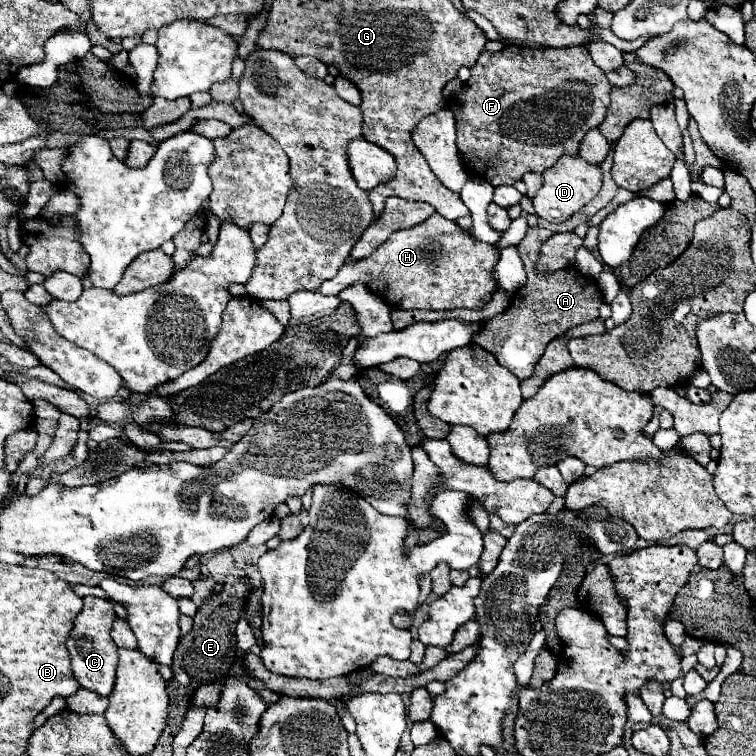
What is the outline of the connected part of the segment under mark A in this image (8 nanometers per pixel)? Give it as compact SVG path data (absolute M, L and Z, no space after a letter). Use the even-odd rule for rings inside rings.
M529 228L525 238L519 242L519 254L523 256L527 282L513 294L513 300L507 310L485 322L479 334L471 338L471 344L479 344L483 350L491 352L501 366L511 370L517 378L525 380L533 374L537 362L541 360L547 344L577 324L595 320L599 316L599 306L603 294L597 286L597 280L583 276L575 266L561 268L555 272L537 272L537 262L541 254L541 244L553 236L551 230Z

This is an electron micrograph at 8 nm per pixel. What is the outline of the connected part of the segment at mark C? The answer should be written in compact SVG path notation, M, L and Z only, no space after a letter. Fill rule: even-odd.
M83 598L83 602L85 606L75 620L75 628L71 636L67 638L67 648L71 652L71 668L77 682L83 688L97 692L99 696L109 696L115 686L115 670L119 662L119 652L115 648L115 642L109 636L111 626L115 622L115 610L109 600Z

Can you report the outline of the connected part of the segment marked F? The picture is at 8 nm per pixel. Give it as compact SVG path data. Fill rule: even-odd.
M507 46L499 52L483 52L475 68L471 68L471 78L463 84L461 92L449 96L443 106L455 116L457 150L463 156L477 156L477 160L465 164L467 174L471 178L483 178L491 186L501 186L515 184L527 172L545 172L561 156L577 154L581 138L603 122L609 108L609 90L611 84L605 72L595 66L585 46L545 50Z

